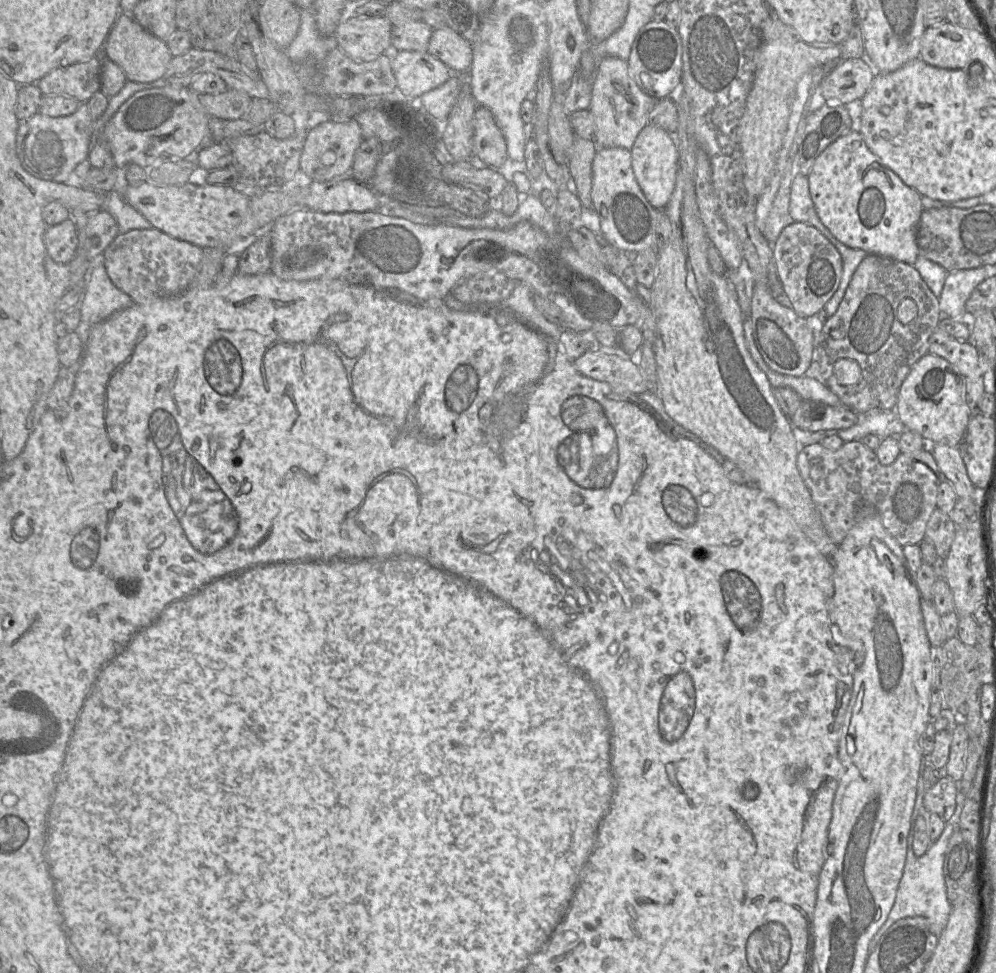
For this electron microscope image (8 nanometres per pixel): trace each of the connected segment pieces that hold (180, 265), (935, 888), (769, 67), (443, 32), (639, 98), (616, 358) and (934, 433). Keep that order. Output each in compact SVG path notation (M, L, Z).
M133 229L118 234L104 251L104 266L113 284L128 294L135 303L144 304L158 298L178 295L194 281L203 258L203 249L186 241L175 239L158 229Z
M956 819L955 821L947 822L945 829L941 833L941 835L931 844L929 849L920 857L917 857L914 854L909 843L909 848L908 848L908 852L907 852L907 856L905 860L903 874L898 885L895 902L893 904L891 911L888 914L886 921L882 924L882 926L878 929L878 931L872 937L870 941L870 950L871 950L871 947L873 947L877 943L880 937L885 933L885 931L893 923L895 923L901 918L906 918L906 917L913 917L913 916L925 917L930 923L930 928L932 932L939 938L940 934L942 933L943 929L945 928L948 922L949 915L952 910L952 905L949 902L949 899L947 897L943 866L944 866L944 858L945 858L945 853L946 853L948 843L949 843L949 839L951 835L953 834L956 827L957 827Z
M772 11L767 20L762 23L762 41L755 78L738 130L743 160L744 186L754 201L763 193L775 172L799 80L808 72L824 68L830 63L843 61L840 59L841 54L839 44L821 48L805 43L790 26L782 23Z
M450 27L433 30L426 52L442 61L454 74L467 74L472 64L472 44Z
M615 56L604 57L594 78L589 105L594 117L595 143L599 148L619 147L630 150L638 134L648 125L649 115L657 101L631 78L626 60Z
M600 347L588 350L573 360L575 368L584 376L604 381L620 393L642 394L648 390L634 358L620 348Z
M928 353L912 367L898 389L895 410L906 430L919 434L928 444L957 447L973 415L966 400L966 378L944 358Z

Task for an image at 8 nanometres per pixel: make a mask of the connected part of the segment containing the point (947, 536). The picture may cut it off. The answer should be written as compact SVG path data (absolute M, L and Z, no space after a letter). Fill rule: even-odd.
M938 508L932 513L925 531L925 541L935 546L940 558L946 558L954 541L957 526L949 517Z

